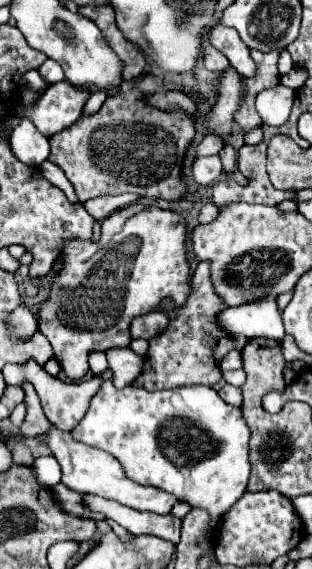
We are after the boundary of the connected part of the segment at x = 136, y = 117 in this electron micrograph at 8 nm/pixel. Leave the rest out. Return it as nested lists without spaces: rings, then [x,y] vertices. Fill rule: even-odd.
[[[146,75],[140,83],[122,81],[116,95],[108,97],[94,115],[82,115],[74,125],[50,137],[52,151],[48,161],[52,161],[64,171],[80,203],[102,195],[120,195],[120,193],[136,193],[140,197],[150,197],[150,199],[160,197],[166,201],[178,201],[186,195],[182,163],[188,145],[194,141],[196,131],[188,115],[180,111],[160,111],[156,107],[150,107],[148,97],[154,91],[164,91],[162,79],[156,75]]]

